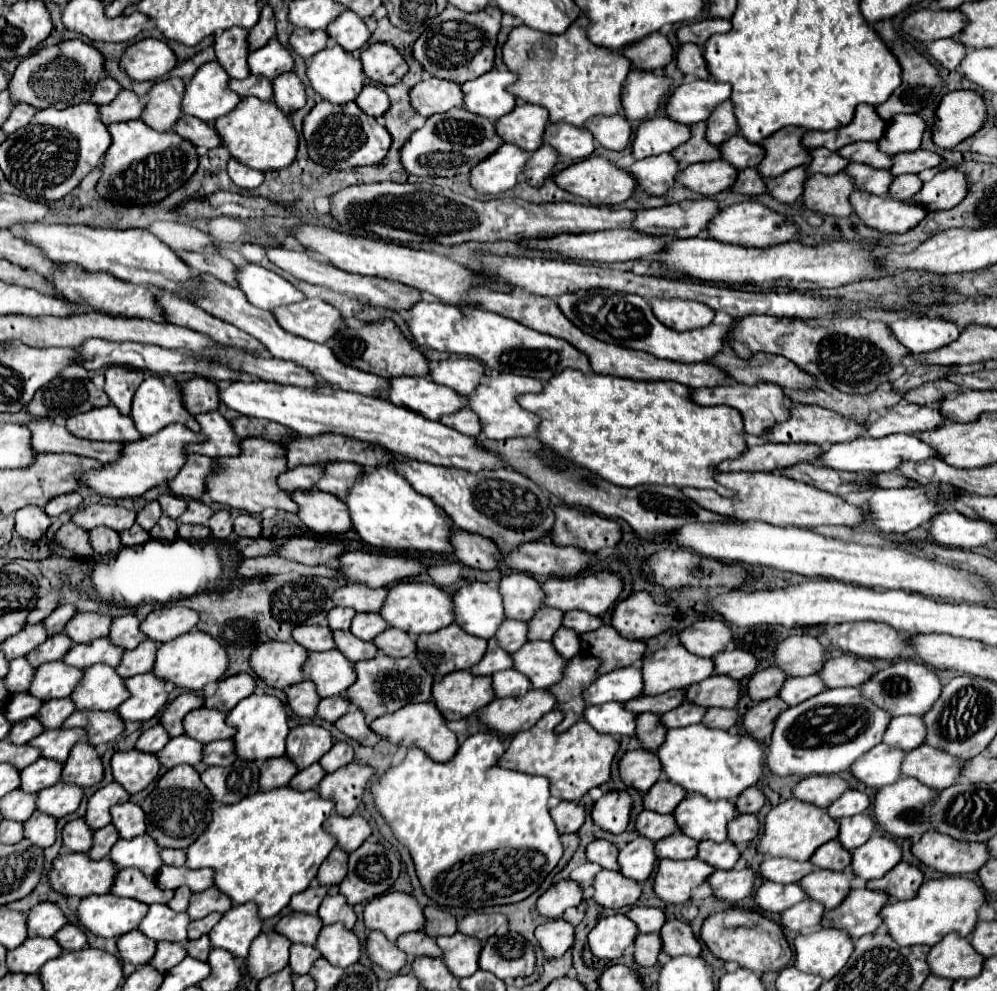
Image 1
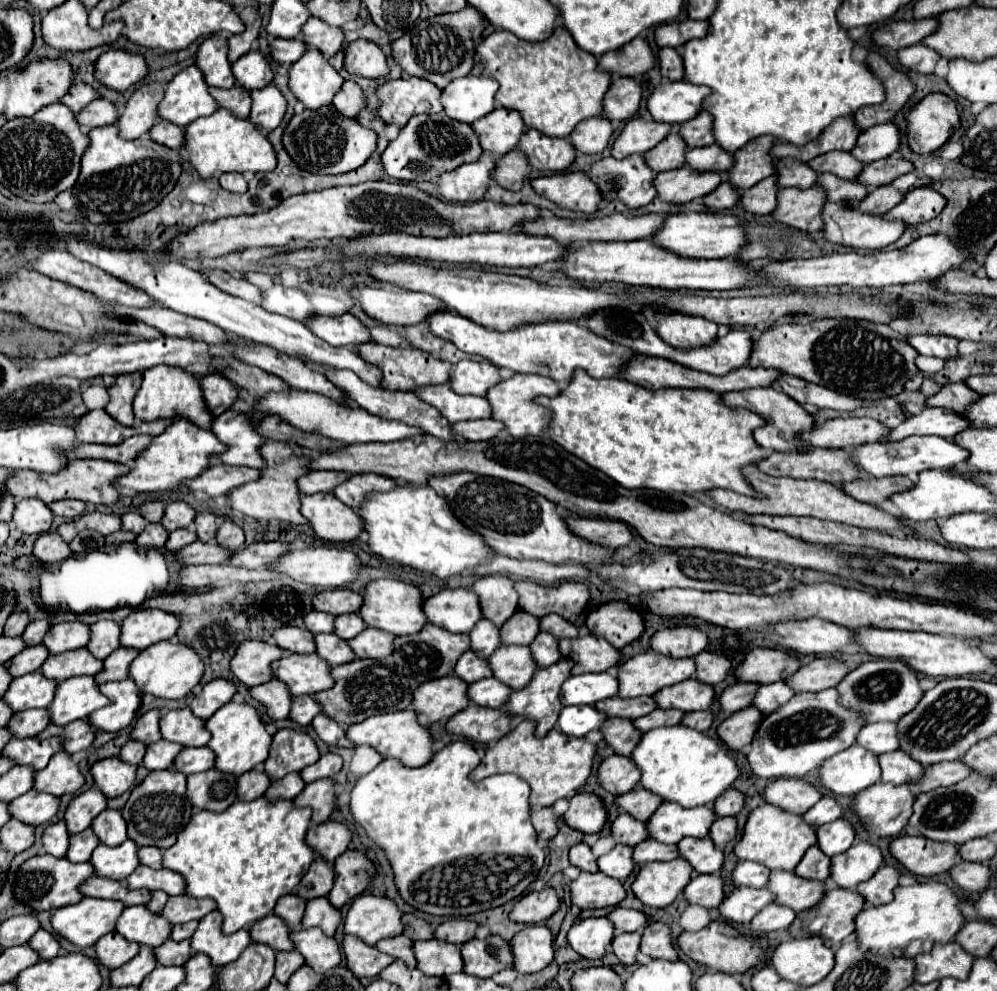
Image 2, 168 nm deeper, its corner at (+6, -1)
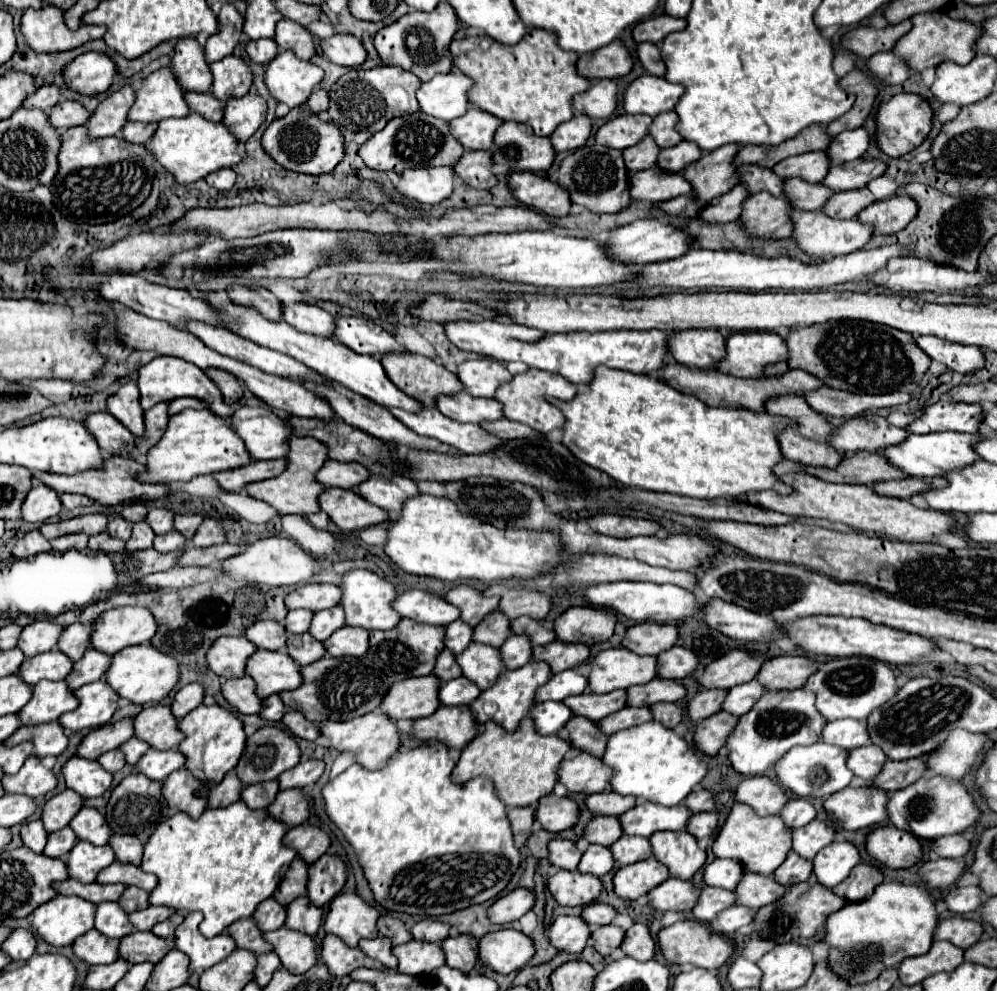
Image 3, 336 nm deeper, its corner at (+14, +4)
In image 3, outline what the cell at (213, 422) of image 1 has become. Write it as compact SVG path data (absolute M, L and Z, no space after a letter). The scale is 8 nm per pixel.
M238 407L230 421L254 461L282 459L288 453L286 437L290 437L290 429L268 407Z

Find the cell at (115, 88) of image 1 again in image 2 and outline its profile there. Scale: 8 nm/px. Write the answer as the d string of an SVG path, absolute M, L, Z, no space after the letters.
M76 82L70 86L70 90L66 92L66 96L62 98L62 104L68 106L74 114L80 112L88 102L92 102L94 98L98 98L98 92L88 86L88 84L82 84L82 82Z

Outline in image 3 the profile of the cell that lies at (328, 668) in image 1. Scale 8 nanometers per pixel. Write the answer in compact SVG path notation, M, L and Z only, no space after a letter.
M258 649L246 665L248 675L258 681L258 693L262 693L264 699L274 693L298 689L304 681L300 669L288 653L262 649Z

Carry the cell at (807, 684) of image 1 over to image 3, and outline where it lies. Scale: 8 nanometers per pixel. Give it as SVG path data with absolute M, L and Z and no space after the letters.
M754 679L750 683L736 685L734 689L728 691L728 697L726 697L722 709L728 711L728 713L734 713L734 715L744 715L744 713L748 713L760 701L760 697L766 691L768 689L758 679Z

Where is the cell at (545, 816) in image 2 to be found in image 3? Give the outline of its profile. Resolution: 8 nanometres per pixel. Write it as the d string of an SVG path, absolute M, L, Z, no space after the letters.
M516 807L508 811L512 829L514 829L514 837L516 837L516 845L524 847L524 843L528 841L530 833L532 833L532 825L534 825L534 807Z

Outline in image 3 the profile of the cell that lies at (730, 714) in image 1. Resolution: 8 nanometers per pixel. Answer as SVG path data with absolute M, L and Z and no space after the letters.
M662 703L662 705L652 705L650 709L654 709L654 721L662 721L662 725L674 729L682 717L684 717L684 709L674 705L674 703Z

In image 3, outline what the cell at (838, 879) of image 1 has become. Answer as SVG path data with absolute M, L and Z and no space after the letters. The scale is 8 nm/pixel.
M744 873L744 879L740 881L736 893L738 893L738 903L746 905L750 909L760 909L766 905L776 903L788 887L780 885L774 875L760 875L760 873Z

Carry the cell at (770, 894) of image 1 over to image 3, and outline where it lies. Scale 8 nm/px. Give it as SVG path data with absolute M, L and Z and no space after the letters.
M704 887L700 889L700 899L698 905L694 907L694 917L698 921L712 921L722 913L724 909L736 905L736 893L718 889L718 887Z

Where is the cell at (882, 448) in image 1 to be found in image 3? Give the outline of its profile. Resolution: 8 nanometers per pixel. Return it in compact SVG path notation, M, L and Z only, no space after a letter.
M928 433L928 435L908 435L906 441L880 449L878 455L886 457L890 465L904 471L910 477L936 477L950 469L958 469L962 465L968 465L970 461L976 461L978 455L972 449L972 443L980 435L966 437L966 433Z

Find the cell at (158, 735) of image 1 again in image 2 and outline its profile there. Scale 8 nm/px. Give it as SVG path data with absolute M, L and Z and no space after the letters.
M128 740L122 750L120 750L120 760L126 760L126 764L134 764L134 766L140 766L142 764L142 758L144 758L144 752L146 752L146 746L142 742L134 742L134 740Z

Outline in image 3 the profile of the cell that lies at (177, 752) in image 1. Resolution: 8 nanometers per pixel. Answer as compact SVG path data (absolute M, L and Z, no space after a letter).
M130 739L130 741L126 741L126 745L122 745L122 747L118 747L118 749L122 749L124 753L126 753L126 763L130 763L130 765L136 765L138 761L140 761L140 757L142 757L142 753L146 753L148 749L150 749L150 745L146 743L146 741L142 741L142 739Z

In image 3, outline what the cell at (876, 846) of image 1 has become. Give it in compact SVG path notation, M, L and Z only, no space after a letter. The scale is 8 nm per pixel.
M834 841L814 857L814 875L822 885L832 889L842 883L860 861L860 851L850 841Z

